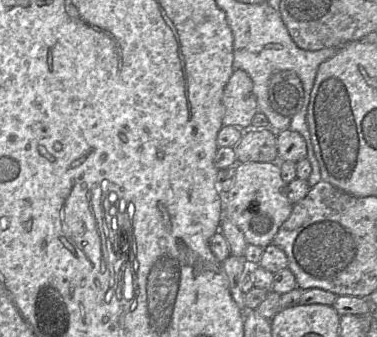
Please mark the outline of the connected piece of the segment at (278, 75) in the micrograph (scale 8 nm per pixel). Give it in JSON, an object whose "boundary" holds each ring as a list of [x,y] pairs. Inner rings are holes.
{"boundary":[[[278,71],[269,80],[268,95],[269,103],[276,113],[292,118],[303,103],[301,80],[293,71]]]}

